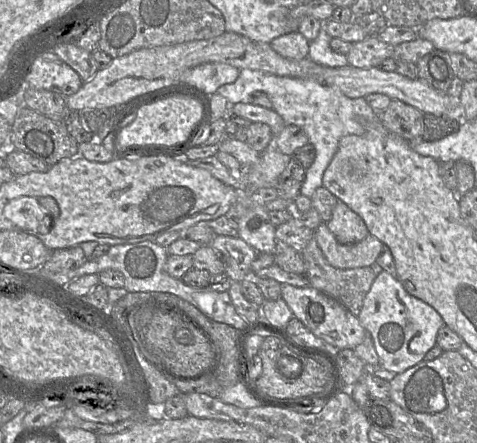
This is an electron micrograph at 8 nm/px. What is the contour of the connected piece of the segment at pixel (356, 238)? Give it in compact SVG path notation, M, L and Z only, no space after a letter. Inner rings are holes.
M337 202L331 219L326 223L341 244L356 244L369 235L363 219L344 202Z

